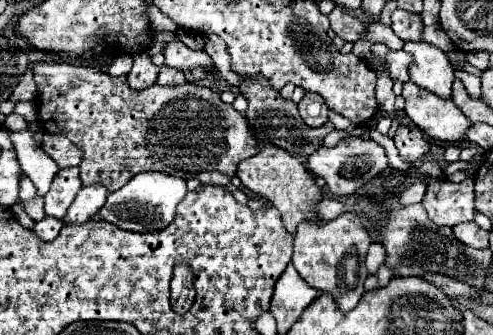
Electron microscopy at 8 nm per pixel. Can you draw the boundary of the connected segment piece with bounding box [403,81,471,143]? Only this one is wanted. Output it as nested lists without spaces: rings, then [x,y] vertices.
[[[413,81],[403,85],[405,115],[423,129],[431,139],[443,143],[463,143],[467,141],[465,133],[471,127],[471,121],[457,109],[451,99],[441,99]]]

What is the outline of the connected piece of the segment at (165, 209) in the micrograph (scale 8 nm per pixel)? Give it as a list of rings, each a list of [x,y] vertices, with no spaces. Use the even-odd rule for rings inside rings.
[[[141,173],[141,175],[135,175],[119,191],[109,193],[107,203],[99,211],[99,215],[105,221],[109,221],[125,231],[133,231],[133,233],[161,231],[175,219],[177,205],[183,201],[185,195],[187,195],[185,179],[165,175],[165,173]]]

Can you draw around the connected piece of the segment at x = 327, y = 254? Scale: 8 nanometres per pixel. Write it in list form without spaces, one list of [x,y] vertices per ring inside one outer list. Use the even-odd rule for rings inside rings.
[[[343,213],[341,217],[327,221],[323,225],[317,223],[301,223],[295,233],[295,251],[293,265],[299,275],[319,293],[333,295],[339,311],[351,311],[357,301],[363,297],[363,283],[369,275],[365,267],[365,255],[371,245],[369,233],[363,229],[361,221],[353,213]]]

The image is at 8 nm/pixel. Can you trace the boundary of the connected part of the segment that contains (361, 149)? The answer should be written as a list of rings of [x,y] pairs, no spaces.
[[[353,135],[341,139],[335,147],[319,147],[313,155],[309,155],[309,171],[315,177],[323,177],[327,181],[329,191],[337,197],[347,197],[355,193],[371,179],[379,177],[387,167],[389,167],[387,153],[379,143],[375,143],[373,139],[361,139]]]

